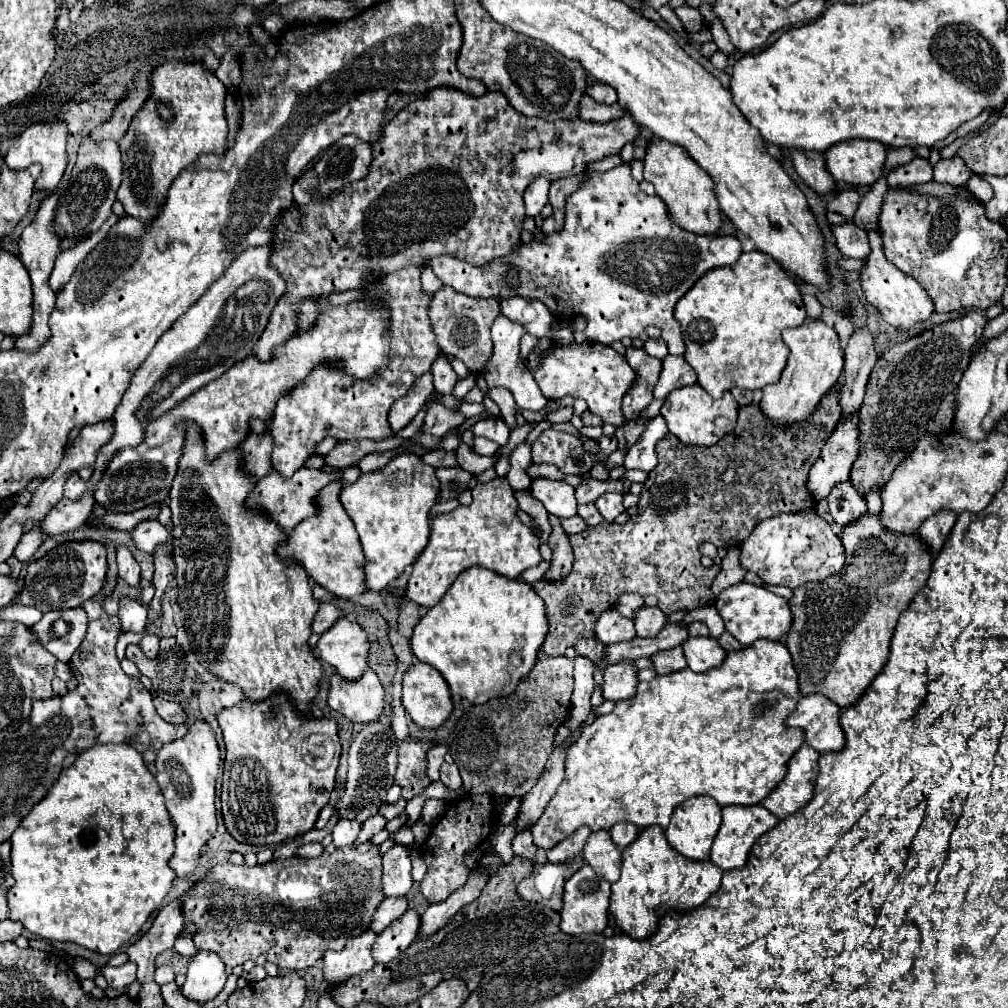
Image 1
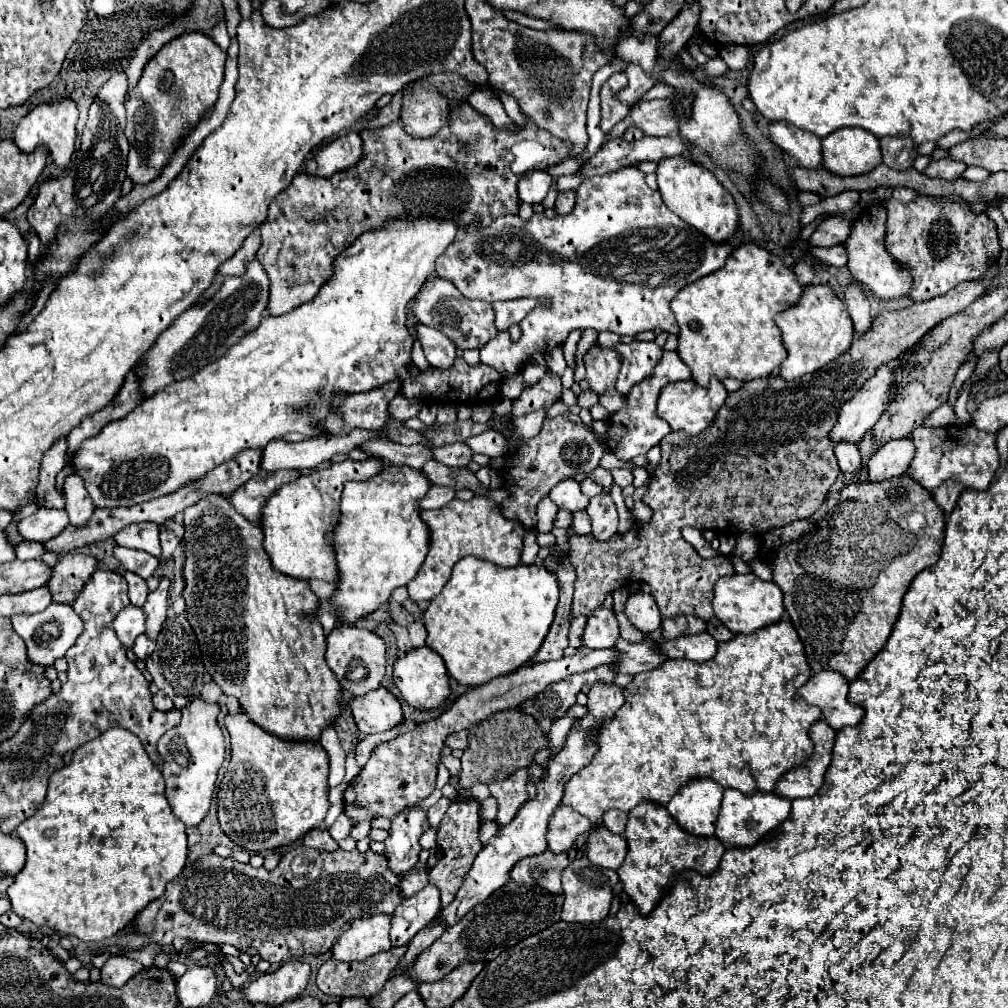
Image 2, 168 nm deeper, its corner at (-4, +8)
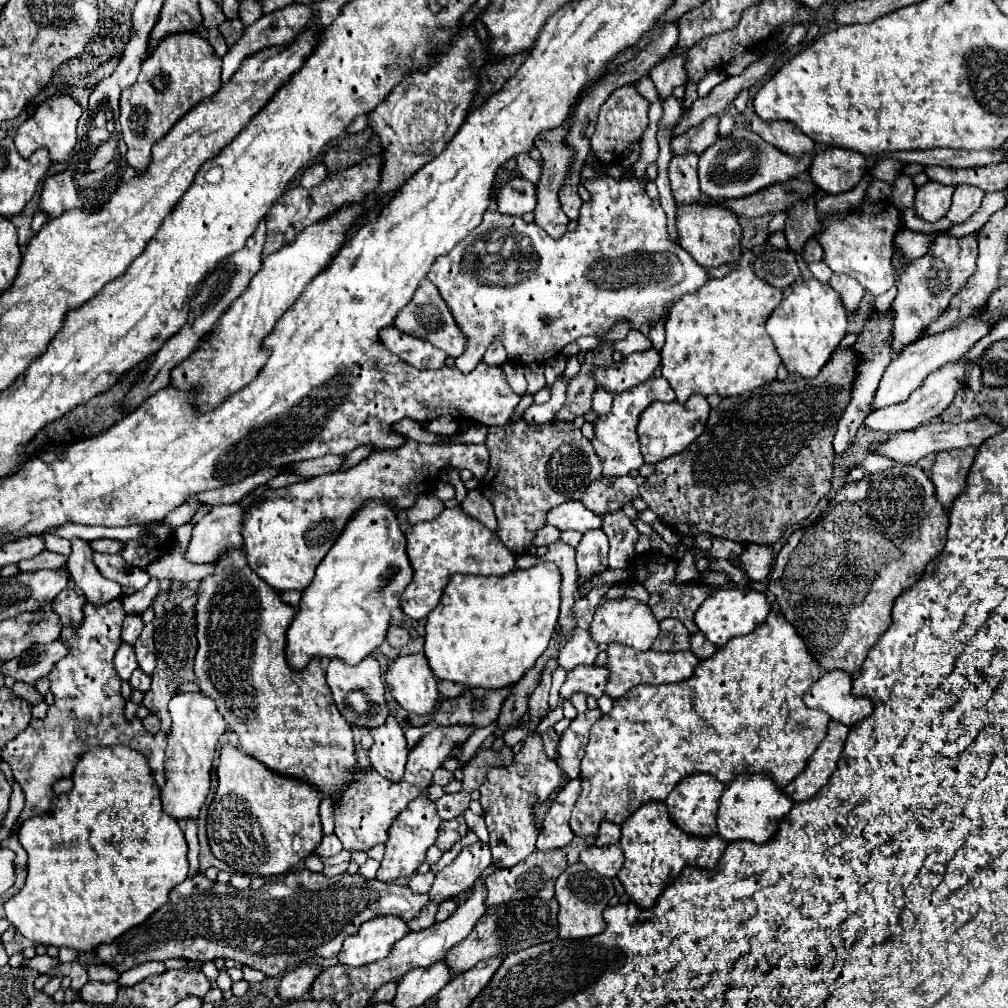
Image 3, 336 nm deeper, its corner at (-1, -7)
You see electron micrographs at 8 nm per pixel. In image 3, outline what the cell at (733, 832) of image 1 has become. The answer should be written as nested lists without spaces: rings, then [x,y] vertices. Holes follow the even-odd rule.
[[[741,775],[741,779],[733,779],[731,783],[727,783],[721,795],[721,805],[717,815],[719,835],[727,843],[739,839],[767,843],[775,835],[783,815],[787,815],[791,807],[793,807],[791,799],[787,799],[787,795],[783,795],[783,791],[779,791],[779,787],[771,783],[769,775]]]

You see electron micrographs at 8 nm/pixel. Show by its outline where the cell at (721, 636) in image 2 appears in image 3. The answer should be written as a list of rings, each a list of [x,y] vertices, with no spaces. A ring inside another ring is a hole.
[[[693,633],[689,643],[691,643],[691,653],[699,659],[707,659],[715,653],[715,647],[711,643],[707,643],[707,639],[701,633]]]

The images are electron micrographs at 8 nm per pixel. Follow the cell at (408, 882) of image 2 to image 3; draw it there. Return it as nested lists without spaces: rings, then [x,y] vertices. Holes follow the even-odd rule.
[[[427,871],[427,873],[423,873],[423,875],[419,875],[419,873],[415,873],[411,879],[409,879],[409,889],[413,891],[413,893],[427,893],[429,889],[431,889],[431,883],[433,883],[433,871]]]

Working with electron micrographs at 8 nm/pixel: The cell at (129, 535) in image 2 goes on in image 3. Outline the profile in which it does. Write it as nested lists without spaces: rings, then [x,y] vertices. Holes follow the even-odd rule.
[[[95,539],[89,543],[93,551],[97,553],[119,553],[123,549],[123,543],[119,543],[117,539]]]

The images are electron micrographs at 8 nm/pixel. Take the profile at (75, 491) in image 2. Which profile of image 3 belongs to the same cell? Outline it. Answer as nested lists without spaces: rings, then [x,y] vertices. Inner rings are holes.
[[[73,539],[73,551],[71,557],[67,561],[67,569],[71,573],[71,579],[75,583],[77,589],[83,591],[83,595],[87,597],[87,603],[91,605],[101,605],[101,603],[109,603],[115,599],[121,599],[121,585],[105,579],[99,569],[95,567],[95,563],[91,561],[91,547],[87,541],[83,539]]]

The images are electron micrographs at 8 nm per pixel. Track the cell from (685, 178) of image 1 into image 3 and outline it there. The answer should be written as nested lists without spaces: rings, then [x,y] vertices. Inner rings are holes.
[[[693,203],[691,207],[683,205],[677,211],[677,231],[679,245],[687,249],[687,253],[705,269],[721,267],[741,257],[741,225],[737,223],[737,215],[733,211],[699,203]]]

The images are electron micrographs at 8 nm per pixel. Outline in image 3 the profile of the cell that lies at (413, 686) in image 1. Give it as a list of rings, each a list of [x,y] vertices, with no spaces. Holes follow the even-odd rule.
[[[423,653],[399,655],[385,673],[387,687],[401,707],[429,715],[439,699],[437,681]]]

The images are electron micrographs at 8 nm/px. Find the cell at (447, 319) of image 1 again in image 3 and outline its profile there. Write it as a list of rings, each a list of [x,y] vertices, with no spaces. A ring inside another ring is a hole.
[[[423,279],[423,283],[419,285],[419,291],[415,291],[411,303],[407,303],[407,307],[403,307],[403,311],[399,311],[399,315],[395,317],[395,323],[393,325],[399,331],[407,333],[407,335],[413,335],[417,339],[429,341],[437,349],[445,351],[449,357],[459,357],[463,353],[463,349],[465,349],[463,333],[455,325],[455,319],[451,315],[449,307],[445,305],[445,301],[441,299],[437,287],[429,279]]]

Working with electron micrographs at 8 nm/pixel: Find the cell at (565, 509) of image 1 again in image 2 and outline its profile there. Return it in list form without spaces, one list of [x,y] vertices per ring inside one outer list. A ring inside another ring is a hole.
[[[556,484],[550,492],[550,500],[558,504],[558,508],[566,508],[570,512],[578,512],[588,506],[588,498],[580,492],[580,484]]]

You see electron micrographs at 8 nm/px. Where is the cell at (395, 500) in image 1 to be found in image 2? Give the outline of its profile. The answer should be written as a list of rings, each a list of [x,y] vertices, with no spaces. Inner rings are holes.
[[[386,466],[364,482],[346,482],[342,492],[342,516],[334,532],[340,582],[332,598],[320,600],[318,618],[326,634],[338,626],[338,616],[346,624],[374,612],[392,590],[408,584],[428,554],[430,528],[420,518],[420,500],[432,482],[418,468]]]

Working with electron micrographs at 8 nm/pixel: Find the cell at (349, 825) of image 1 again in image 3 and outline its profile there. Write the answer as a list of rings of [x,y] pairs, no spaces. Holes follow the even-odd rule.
[[[325,835],[315,853],[317,853],[319,857],[333,857],[333,855],[341,853],[341,849],[343,849],[343,847],[341,847],[341,843],[339,843],[339,839],[337,839],[335,835]]]

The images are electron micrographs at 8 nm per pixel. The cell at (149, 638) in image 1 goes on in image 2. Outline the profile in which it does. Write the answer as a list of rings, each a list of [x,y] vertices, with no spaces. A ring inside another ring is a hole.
[[[142,634],[142,636],[138,636],[136,638],[136,642],[134,642],[134,654],[136,654],[136,658],[140,658],[140,660],[144,660],[146,656],[150,656],[152,652],[154,652],[154,648],[156,648],[156,642],[154,640],[150,640],[146,634]]]

